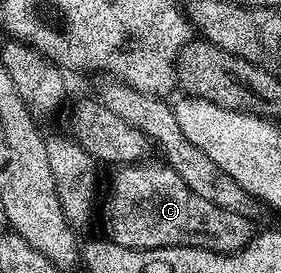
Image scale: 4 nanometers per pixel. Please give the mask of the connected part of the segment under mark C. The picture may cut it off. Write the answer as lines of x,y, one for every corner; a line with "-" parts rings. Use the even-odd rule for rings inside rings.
130,163
120,165
114,170
116,172
111,177
111,182
107,185
107,202
103,205
103,225
107,228
106,236
110,240
121,243
121,247
129,247
130,249
164,249
165,247
173,247
180,245
181,247
197,247
198,249
208,249
214,253
236,253
239,249
251,242
253,236
253,223
251,217
242,217
233,211
225,211
225,207
216,207
214,203
205,203
205,199
201,199
201,195
193,195
193,191
189,191
189,187
185,187
185,182
181,179
181,175
177,175
177,171
170,169
166,163
158,163
159,165
147,165
148,163

